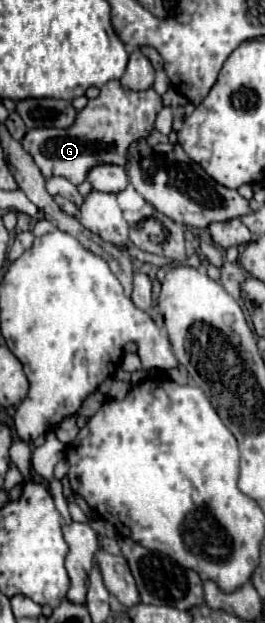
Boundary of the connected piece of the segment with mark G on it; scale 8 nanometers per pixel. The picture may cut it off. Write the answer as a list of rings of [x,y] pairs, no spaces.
[[[111,80],[101,88],[101,94],[95,100],[87,102],[87,106],[79,112],[79,122],[75,122],[71,130],[33,128],[27,130],[21,144],[33,156],[45,178],[63,176],[73,184],[81,184],[87,176],[87,170],[95,164],[123,166],[127,162],[129,144],[153,130],[153,122],[159,110],[161,96],[153,88],[133,92],[123,88],[119,80]]]

